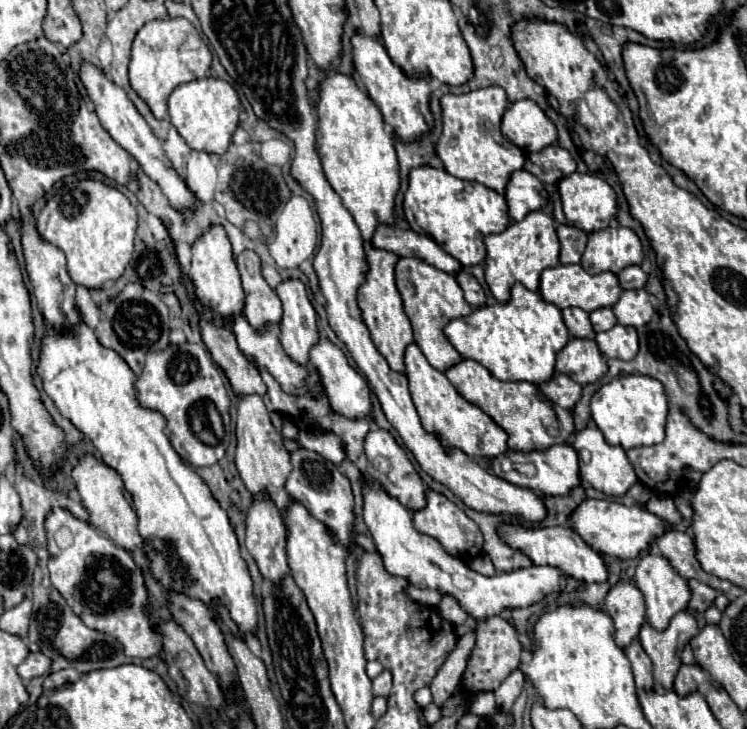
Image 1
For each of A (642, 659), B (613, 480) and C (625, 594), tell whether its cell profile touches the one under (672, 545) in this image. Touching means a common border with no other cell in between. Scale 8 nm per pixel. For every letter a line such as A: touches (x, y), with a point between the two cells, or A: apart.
A: apart
B: apart
C: apart

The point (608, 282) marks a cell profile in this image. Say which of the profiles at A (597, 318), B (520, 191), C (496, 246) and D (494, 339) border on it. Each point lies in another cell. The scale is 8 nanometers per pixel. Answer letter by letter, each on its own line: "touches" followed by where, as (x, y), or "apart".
A: touches (600, 307)
B: apart
C: touches (541, 274)
D: touches (548, 301)

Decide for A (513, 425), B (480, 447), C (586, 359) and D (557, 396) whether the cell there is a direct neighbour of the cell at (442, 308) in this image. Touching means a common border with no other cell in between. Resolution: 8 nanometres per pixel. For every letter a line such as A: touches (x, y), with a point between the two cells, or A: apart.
A: touches (452, 365)
B: touches (427, 359)
C: apart
D: apart

